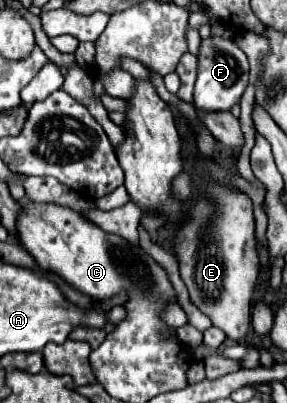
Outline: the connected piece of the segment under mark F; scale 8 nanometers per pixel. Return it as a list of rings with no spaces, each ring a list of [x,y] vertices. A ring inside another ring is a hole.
[[[209,37],[201,41],[201,55],[199,55],[199,75],[195,83],[195,107],[205,113],[217,111],[231,111],[233,105],[239,103],[245,87],[249,83],[249,63],[245,53],[229,39],[223,37]]]

